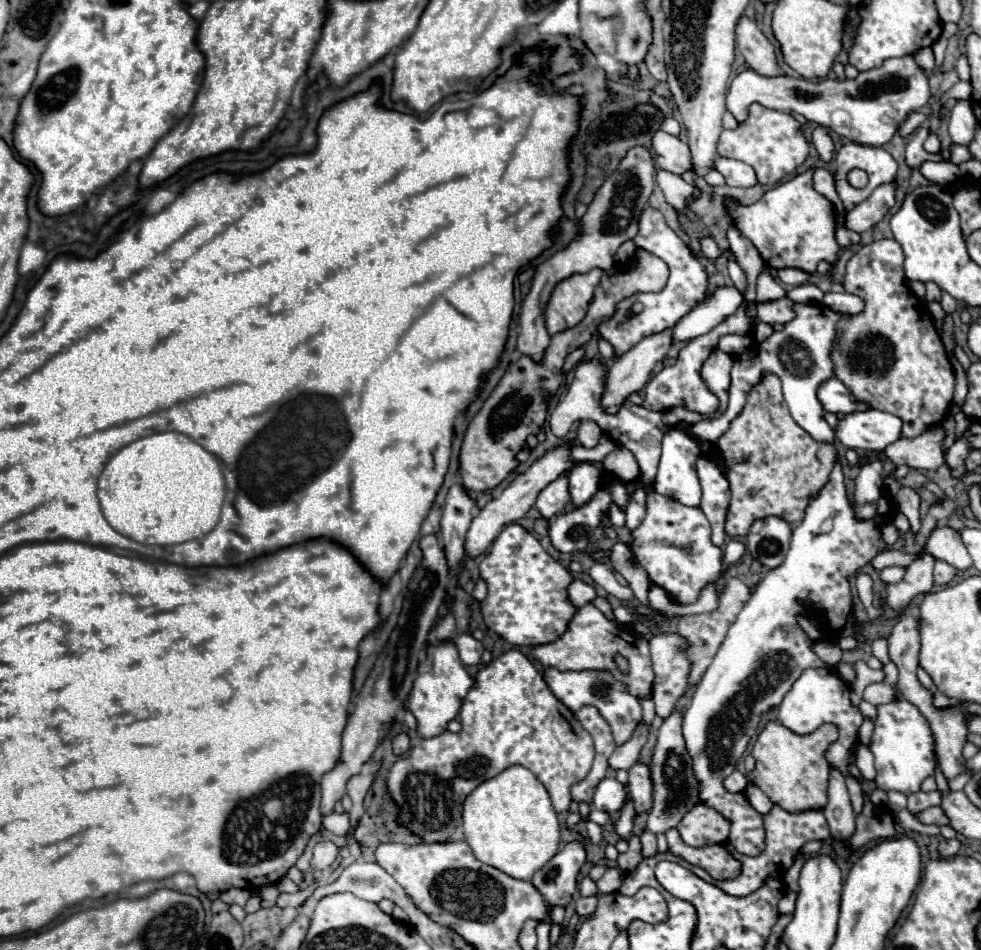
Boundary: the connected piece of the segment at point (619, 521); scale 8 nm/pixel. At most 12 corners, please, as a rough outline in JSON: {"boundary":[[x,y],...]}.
{"boundary":[[613,503],[609,509],[612,525],[625,525],[626,513]]}

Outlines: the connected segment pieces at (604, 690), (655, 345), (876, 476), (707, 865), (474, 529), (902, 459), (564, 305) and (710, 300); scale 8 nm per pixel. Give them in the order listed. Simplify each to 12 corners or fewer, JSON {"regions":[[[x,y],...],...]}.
{"regions":[[[544,670],[572,712],[594,706],[624,744],[642,706],[606,670]],[[672,328],[646,336],[608,370],[602,406],[616,412],[650,380]],[[862,460],[854,516],[872,520],[882,496],[884,460]],[[676,828],[666,832],[668,850],[702,866],[712,878],[736,878],[740,862],[720,844],[692,848]],[[570,446],[554,448],[472,520],[466,558],[484,554],[506,524],[572,468]],[[942,426],[900,438],[886,456],[894,464],[936,470],[944,464]],[[602,270],[554,286],[544,310],[550,334],[586,316]],[[718,286],[674,326],[674,340],[712,330],[742,304],[734,287]]]}

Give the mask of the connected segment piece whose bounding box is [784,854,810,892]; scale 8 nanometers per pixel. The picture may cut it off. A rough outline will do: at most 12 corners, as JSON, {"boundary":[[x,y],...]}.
{"boundary":[[810,854],[795,858],[790,870],[784,874],[788,890],[798,892],[798,874]]}

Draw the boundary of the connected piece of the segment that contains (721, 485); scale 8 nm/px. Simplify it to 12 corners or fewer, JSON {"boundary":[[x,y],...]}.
{"boundary":[[700,456],[700,510],[712,524],[712,542],[724,544],[730,486],[722,456]]}

